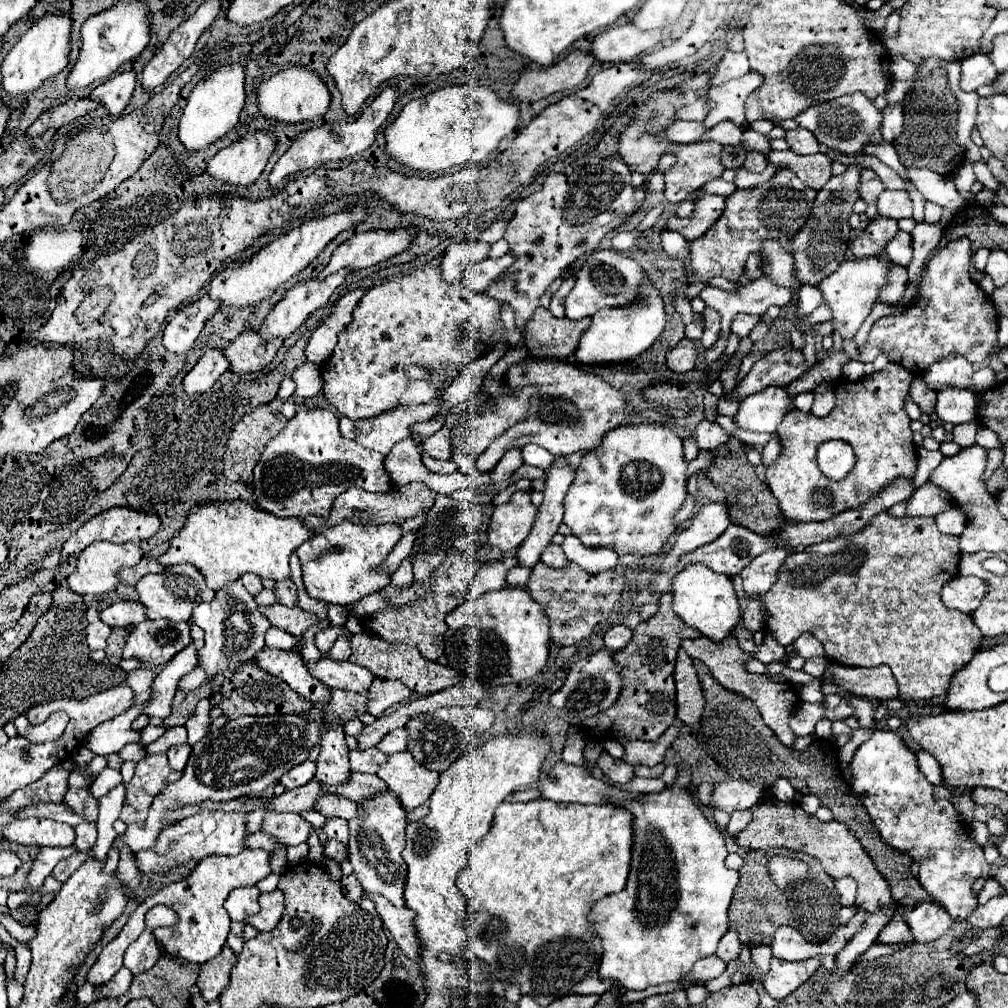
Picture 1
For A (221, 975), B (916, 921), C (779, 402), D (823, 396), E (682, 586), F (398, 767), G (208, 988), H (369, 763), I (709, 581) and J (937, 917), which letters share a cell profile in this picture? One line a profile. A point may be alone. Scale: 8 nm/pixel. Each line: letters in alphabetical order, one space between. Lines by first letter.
A G
B J
C
D
E I
F
H

